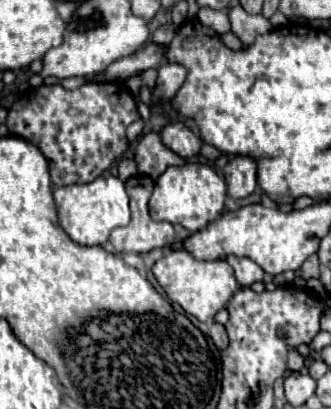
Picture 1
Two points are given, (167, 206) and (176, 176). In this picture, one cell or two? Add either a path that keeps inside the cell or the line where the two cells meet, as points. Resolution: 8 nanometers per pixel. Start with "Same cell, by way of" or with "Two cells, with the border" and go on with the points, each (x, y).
Same cell, by way of (168, 204)

